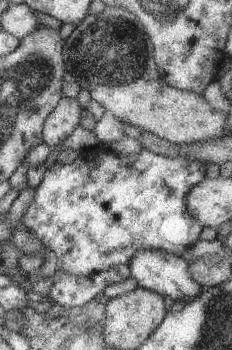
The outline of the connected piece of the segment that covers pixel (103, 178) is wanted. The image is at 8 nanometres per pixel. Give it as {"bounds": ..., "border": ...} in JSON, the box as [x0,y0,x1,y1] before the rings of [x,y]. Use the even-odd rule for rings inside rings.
{"bounds":[21,150,205,276],"border":[[[139,150],[135,154],[114,154],[109,152],[90,152],[83,151],[81,155],[73,160],[70,164],[57,164],[55,162],[49,169],[46,169],[43,173],[43,178],[35,188],[33,200],[27,205],[23,216],[21,216],[21,224],[30,230],[31,234],[39,240],[40,244],[45,246],[45,249],[49,249],[55,254],[57,258],[56,268],[57,270],[63,270],[71,276],[89,276],[89,274],[97,274],[97,272],[105,272],[109,268],[117,268],[117,266],[127,266],[131,260],[131,256],[137,252],[137,250],[163,250],[174,256],[183,258],[188,263],[193,262],[193,256],[187,254],[187,250],[198,241],[199,234],[202,231],[202,227],[199,222],[187,212],[187,206],[185,206],[185,194],[201,180],[205,179],[205,162],[199,162],[199,160],[187,160],[187,158],[167,158],[161,154],[153,154],[147,150]]]}

